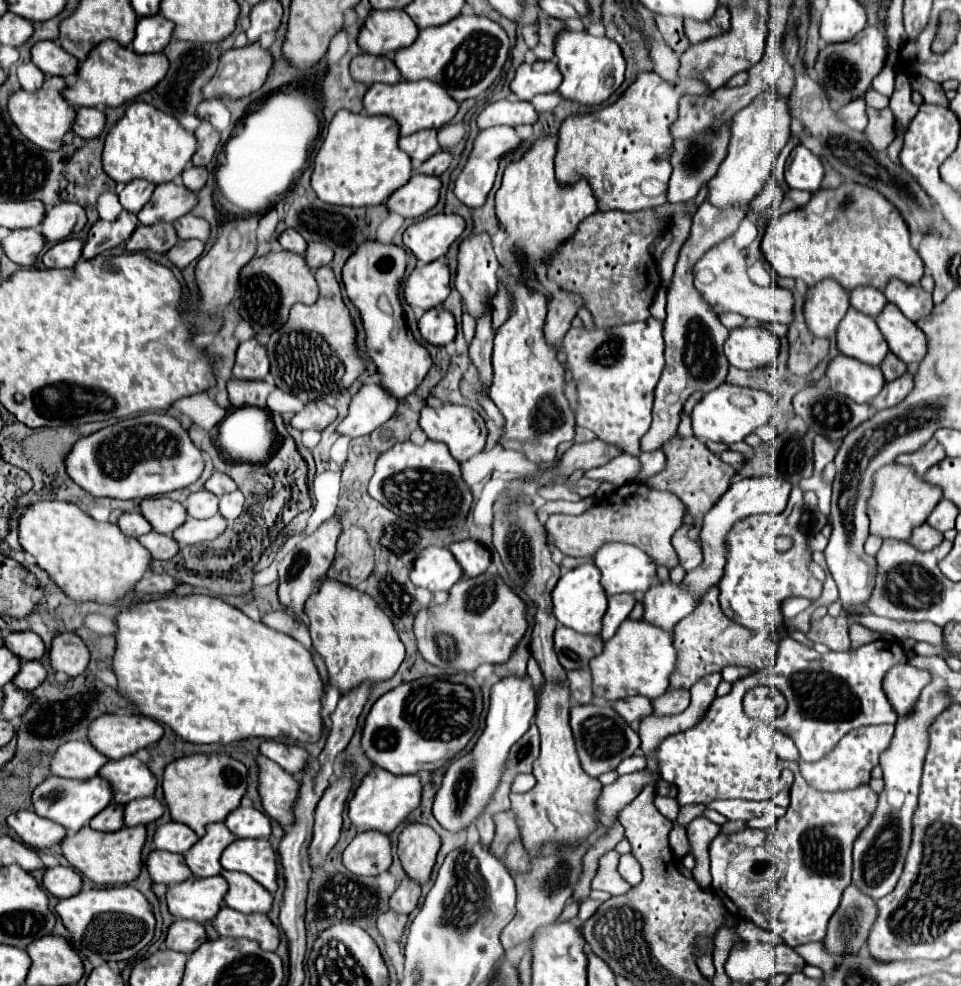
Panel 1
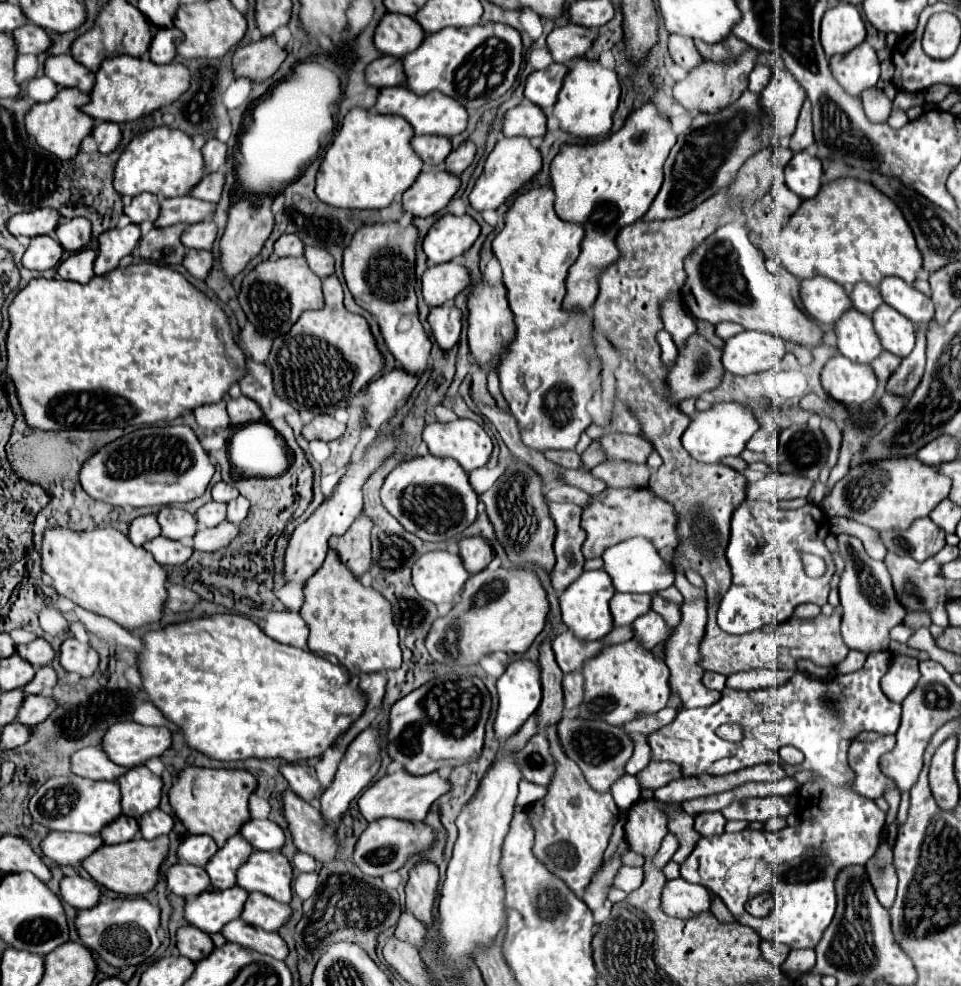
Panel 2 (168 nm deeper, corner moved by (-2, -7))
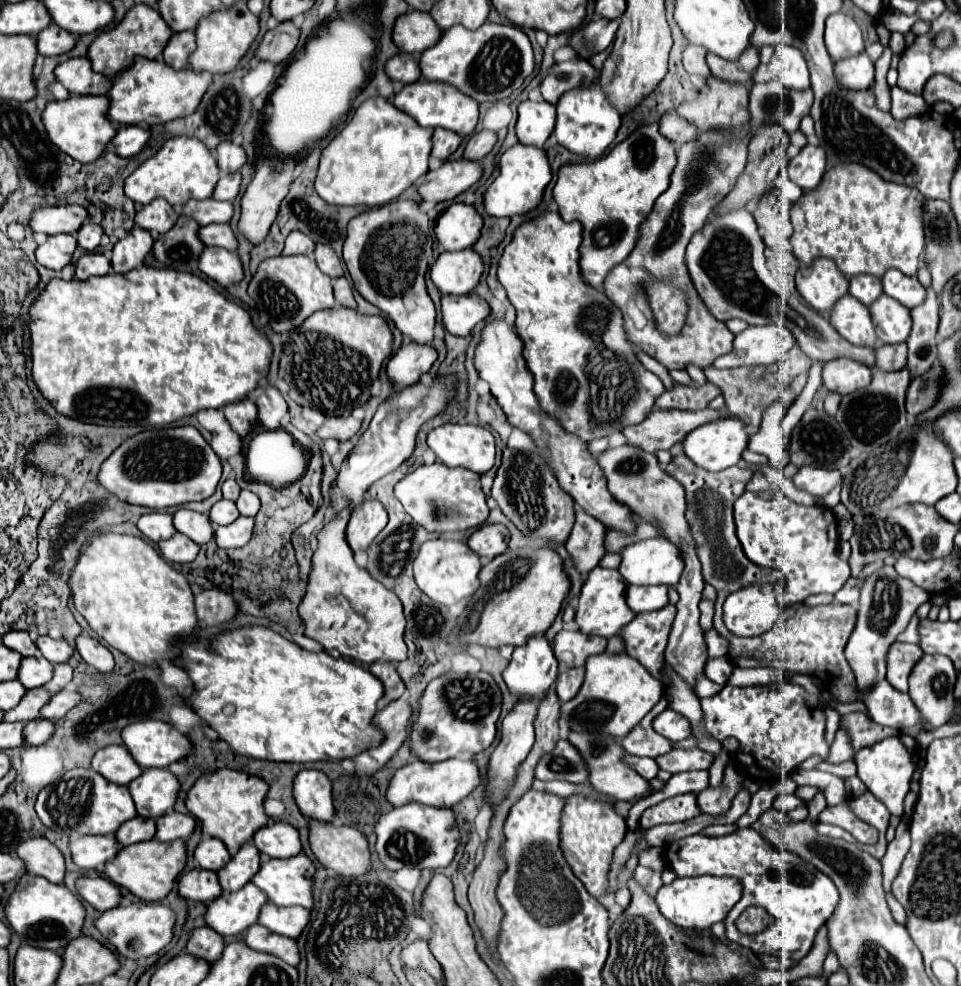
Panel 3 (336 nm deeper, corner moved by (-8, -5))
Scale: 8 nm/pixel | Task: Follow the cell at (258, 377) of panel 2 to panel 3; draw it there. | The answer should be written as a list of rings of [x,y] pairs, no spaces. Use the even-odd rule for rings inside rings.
[[[265,384],[265,398],[269,400],[267,404],[257,404],[259,424],[265,430],[277,430],[277,428],[281,428],[281,420],[287,414],[287,404],[285,404],[283,396],[279,394],[279,390],[275,390],[269,384]]]

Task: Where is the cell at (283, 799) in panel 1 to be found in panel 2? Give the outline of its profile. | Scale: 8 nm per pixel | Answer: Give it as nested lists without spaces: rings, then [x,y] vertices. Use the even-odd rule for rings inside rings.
[[[283,792],[283,816],[289,824],[293,844],[297,850],[327,862],[337,852],[337,838],[333,830],[325,828],[319,810],[299,798],[295,792]]]

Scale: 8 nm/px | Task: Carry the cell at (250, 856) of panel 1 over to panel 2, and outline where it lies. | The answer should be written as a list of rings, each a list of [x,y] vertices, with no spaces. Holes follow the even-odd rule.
[[[251,852],[247,862],[237,870],[237,884],[249,892],[257,890],[263,892],[279,902],[289,904],[291,902],[291,864],[281,852]]]

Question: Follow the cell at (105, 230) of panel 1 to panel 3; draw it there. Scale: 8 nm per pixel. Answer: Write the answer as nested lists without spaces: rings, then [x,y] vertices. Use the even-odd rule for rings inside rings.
[[[135,226],[127,238],[119,240],[113,246],[113,258],[111,258],[111,268],[117,274],[127,274],[129,270],[137,268],[143,264],[145,256],[151,252],[153,248],[153,238],[147,230],[141,230],[139,226]]]

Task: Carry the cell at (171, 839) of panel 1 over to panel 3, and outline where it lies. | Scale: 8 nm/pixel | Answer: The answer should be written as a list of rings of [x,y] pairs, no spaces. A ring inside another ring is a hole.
[[[205,836],[195,850],[195,860],[199,862],[201,868],[217,872],[231,860],[231,854],[227,852],[227,848],[221,840]]]

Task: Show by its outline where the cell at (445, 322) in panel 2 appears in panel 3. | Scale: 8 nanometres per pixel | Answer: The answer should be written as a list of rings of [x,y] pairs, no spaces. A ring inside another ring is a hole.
[[[447,294],[441,298],[443,306],[443,324],[455,336],[469,336],[475,324],[485,320],[491,312],[489,304],[477,294],[453,296]]]

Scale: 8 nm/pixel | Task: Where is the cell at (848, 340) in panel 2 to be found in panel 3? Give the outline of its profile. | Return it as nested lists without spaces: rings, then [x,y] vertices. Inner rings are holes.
[[[845,294],[837,304],[831,308],[829,322],[835,330],[849,342],[857,346],[875,346],[877,334],[873,330],[873,322],[865,304],[861,304],[851,294]]]

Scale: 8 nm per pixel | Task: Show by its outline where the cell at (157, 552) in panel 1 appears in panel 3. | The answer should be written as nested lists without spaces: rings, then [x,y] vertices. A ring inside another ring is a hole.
[[[173,534],[169,540],[161,540],[159,542],[159,550],[163,554],[165,560],[169,562],[193,562],[197,552],[199,552],[199,544],[195,544],[193,540],[189,540],[183,534]]]

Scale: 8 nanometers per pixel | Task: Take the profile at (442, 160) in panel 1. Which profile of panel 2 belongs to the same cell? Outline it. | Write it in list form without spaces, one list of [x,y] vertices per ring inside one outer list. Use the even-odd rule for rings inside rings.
[[[463,142],[457,150],[453,150],[447,156],[447,160],[443,162],[443,170],[459,176],[473,162],[473,156],[475,156],[475,146],[471,142]]]

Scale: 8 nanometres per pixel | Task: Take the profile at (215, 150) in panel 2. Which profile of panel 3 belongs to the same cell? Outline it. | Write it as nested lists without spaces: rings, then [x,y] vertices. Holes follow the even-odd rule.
[[[221,142],[221,146],[217,146],[215,150],[217,154],[217,164],[219,170],[223,174],[231,174],[237,172],[241,166],[247,164],[247,154],[241,146],[235,146],[233,142]]]

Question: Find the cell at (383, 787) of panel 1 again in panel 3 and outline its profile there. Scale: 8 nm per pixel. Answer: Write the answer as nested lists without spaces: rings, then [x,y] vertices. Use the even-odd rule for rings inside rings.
[[[449,758],[443,762],[433,762],[433,764],[415,760],[395,772],[387,788],[387,800],[393,806],[403,806],[407,802],[421,802],[429,806],[453,808],[463,798],[467,798],[479,784],[481,784],[479,766],[471,758]]]

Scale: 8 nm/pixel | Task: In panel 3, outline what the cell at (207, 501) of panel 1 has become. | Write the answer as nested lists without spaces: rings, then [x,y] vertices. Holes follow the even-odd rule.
[[[219,500],[217,504],[213,504],[211,512],[209,512],[209,518],[215,526],[219,524],[231,524],[233,520],[239,518],[239,510],[235,506],[233,500]]]

